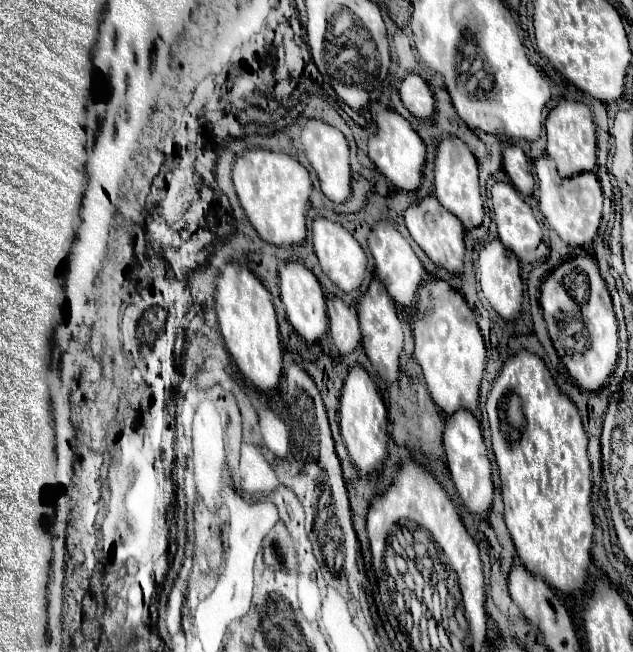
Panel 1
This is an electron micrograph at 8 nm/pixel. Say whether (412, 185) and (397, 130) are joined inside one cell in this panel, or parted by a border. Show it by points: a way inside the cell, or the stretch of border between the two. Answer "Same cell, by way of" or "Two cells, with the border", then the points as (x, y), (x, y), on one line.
Same cell, by way of (399, 158)

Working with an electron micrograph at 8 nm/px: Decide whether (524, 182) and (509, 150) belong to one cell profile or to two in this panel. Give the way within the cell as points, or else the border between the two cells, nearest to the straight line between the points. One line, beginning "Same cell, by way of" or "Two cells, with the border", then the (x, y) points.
Same cell, by way of (515, 166)

